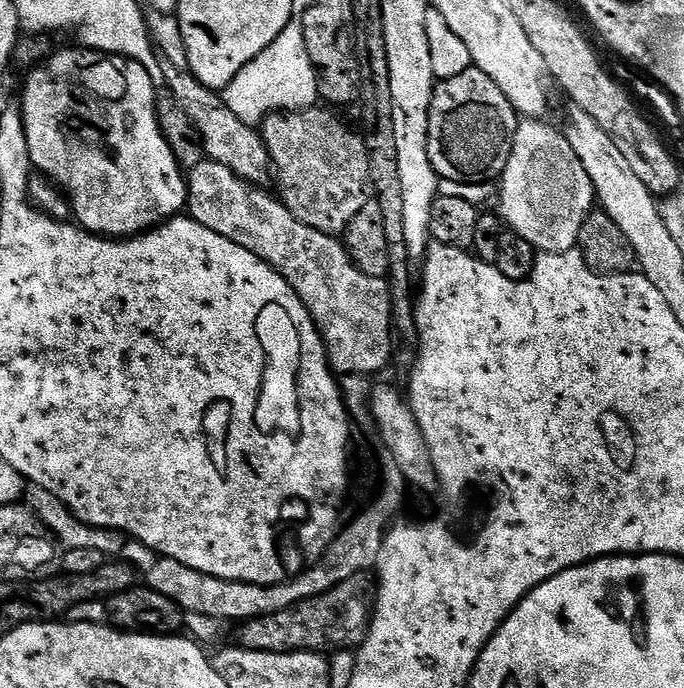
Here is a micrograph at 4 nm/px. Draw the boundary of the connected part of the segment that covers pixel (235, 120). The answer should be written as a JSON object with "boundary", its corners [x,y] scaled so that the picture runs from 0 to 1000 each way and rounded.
{"boundary":[[[237,92],[240,109],[238,126],[260,142],[260,154],[272,160],[272,172],[284,177],[284,189],[298,208],[298,225],[306,233],[330,241],[348,259],[358,262],[361,267],[386,270],[395,262],[395,237],[390,212],[382,193],[370,182],[357,180],[342,160],[327,153],[326,144],[311,129],[287,121],[279,105],[262,105],[254,96]]]}

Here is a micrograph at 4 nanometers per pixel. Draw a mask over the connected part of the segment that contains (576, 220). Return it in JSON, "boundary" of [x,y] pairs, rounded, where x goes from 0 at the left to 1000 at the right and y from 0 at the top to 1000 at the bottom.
{"boundary":[[[766,172],[756,179],[746,230],[740,235],[737,254],[728,262],[728,308],[735,324],[766,346],[785,368],[826,366],[846,356],[851,323],[857,323],[873,295],[871,278],[863,265],[863,253],[857,253],[851,235],[845,235],[845,224],[839,224],[839,212],[833,212],[829,196],[795,179],[798,177],[789,172]]]}

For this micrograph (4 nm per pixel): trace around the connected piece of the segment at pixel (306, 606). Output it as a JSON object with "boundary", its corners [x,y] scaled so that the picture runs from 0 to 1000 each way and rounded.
{"boundary":[[[525,831],[494,846],[477,863],[447,869],[406,892],[389,892],[349,908],[344,935],[373,948],[465,948],[484,951],[525,943],[544,904],[551,844],[538,831]]]}

